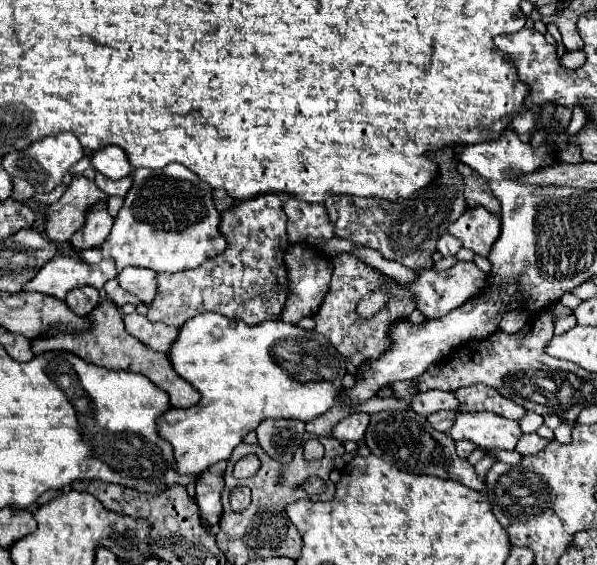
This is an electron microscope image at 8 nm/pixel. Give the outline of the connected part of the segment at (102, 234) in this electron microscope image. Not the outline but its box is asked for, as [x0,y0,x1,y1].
[70,206,114,252]

